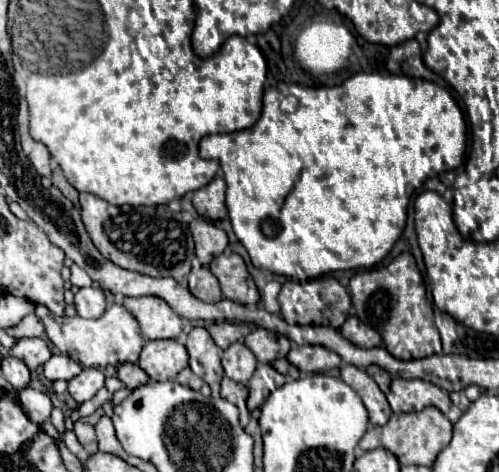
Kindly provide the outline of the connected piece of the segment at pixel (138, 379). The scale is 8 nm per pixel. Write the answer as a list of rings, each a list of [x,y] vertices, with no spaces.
[[[123,363],[117,367],[117,377],[125,383],[127,389],[137,389],[149,383],[149,375],[135,363]]]

